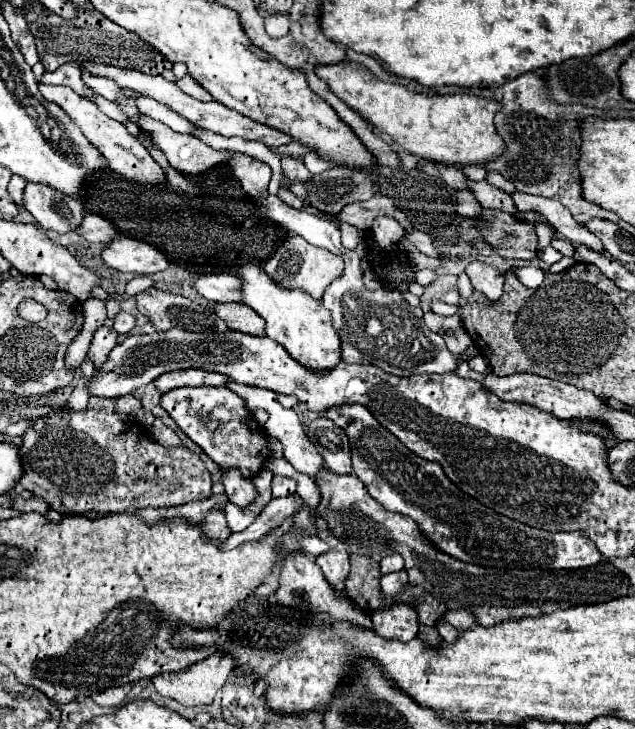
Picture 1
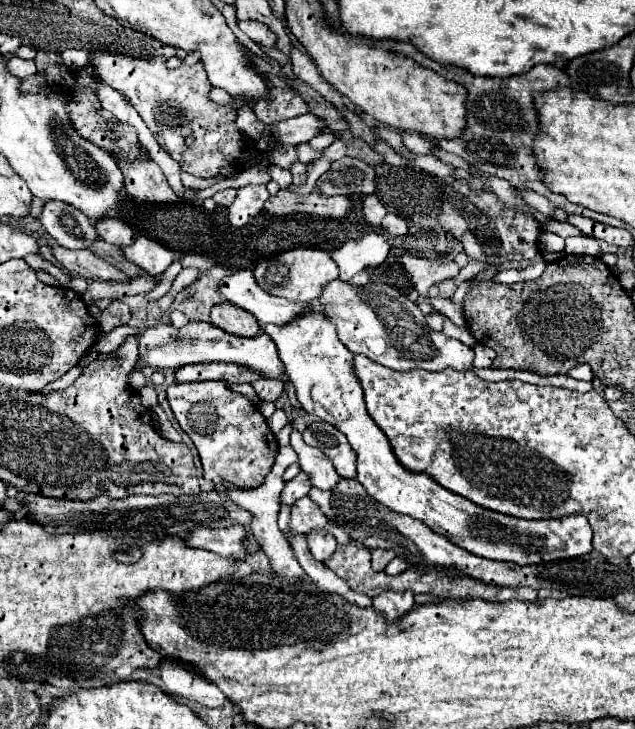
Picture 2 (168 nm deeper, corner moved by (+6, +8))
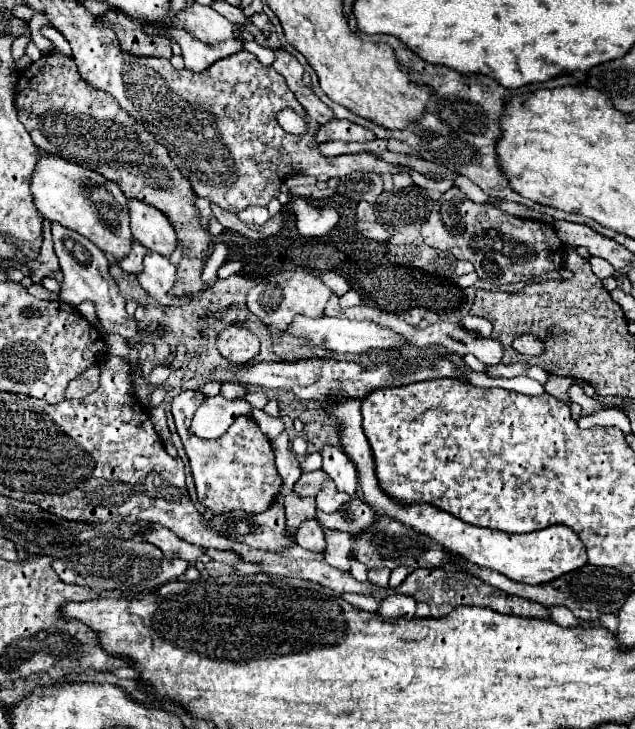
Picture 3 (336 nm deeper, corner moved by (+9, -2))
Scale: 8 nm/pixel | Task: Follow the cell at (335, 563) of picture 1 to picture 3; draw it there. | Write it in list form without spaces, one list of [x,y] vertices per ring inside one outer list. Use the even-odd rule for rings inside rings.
[[[306,520],[302,522],[300,530],[296,532],[296,542],[312,552],[312,554],[322,554],[324,548],[326,548],[326,542],[324,542],[324,532],[320,528],[320,524],[316,520]]]

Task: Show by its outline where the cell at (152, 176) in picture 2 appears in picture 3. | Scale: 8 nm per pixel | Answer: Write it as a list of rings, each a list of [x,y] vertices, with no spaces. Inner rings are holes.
[[[136,198],[128,200],[128,210],[134,240],[138,240],[150,252],[170,256],[176,248],[176,232],[170,218],[162,210]]]

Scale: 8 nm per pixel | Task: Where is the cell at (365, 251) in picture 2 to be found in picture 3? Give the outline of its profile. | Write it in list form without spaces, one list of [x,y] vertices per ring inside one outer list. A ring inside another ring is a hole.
[[[328,270],[328,272],[324,272],[324,274],[322,274],[322,282],[324,282],[334,294],[338,294],[338,296],[342,296],[342,294],[346,294],[346,292],[350,290],[350,284],[348,284],[348,280],[342,276],[340,270]]]

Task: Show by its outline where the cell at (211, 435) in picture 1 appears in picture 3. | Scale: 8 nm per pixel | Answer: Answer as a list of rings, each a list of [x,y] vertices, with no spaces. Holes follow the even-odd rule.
[[[184,390],[172,400],[172,416],[176,422],[176,430],[182,438],[184,450],[190,458],[198,500],[214,514],[230,510],[244,510],[258,514],[268,510],[282,484],[282,478],[274,466],[274,452],[270,440],[262,434],[252,416],[238,416],[228,428],[228,432],[218,440],[198,438],[190,430],[190,422],[204,398],[206,396],[200,390]]]

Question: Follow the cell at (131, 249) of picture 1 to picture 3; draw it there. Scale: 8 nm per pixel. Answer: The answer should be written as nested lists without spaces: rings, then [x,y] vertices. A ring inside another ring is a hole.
[[[156,252],[144,256],[144,270],[136,274],[140,286],[162,306],[180,306],[188,300],[188,296],[170,296],[170,288],[176,282],[174,264]]]

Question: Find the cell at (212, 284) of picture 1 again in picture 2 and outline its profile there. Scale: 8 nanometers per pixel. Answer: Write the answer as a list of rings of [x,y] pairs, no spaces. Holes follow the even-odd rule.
[[[249,270],[231,272],[231,276],[221,280],[219,292],[231,304],[251,312],[261,326],[263,324],[275,324],[275,326],[291,324],[291,320],[313,310],[311,304],[289,302],[285,298],[269,296],[265,290],[259,288],[259,284],[253,278],[253,272]]]

